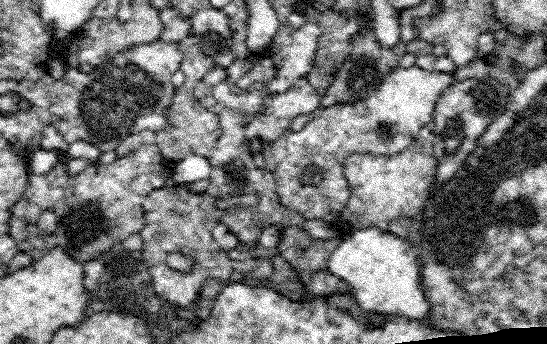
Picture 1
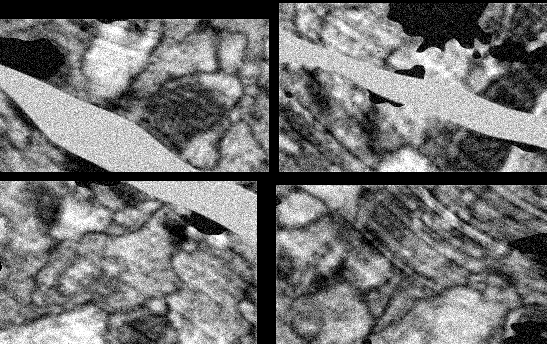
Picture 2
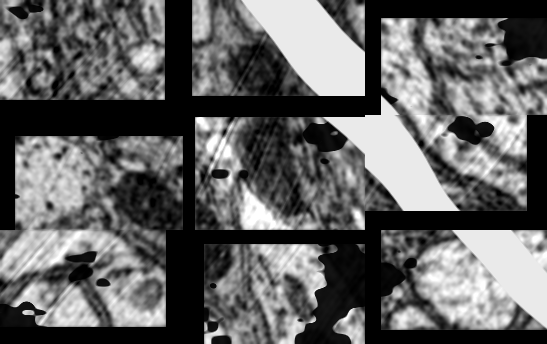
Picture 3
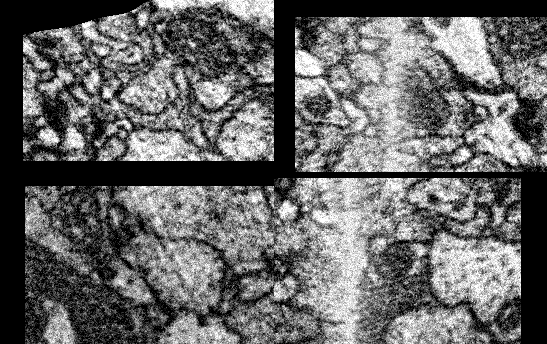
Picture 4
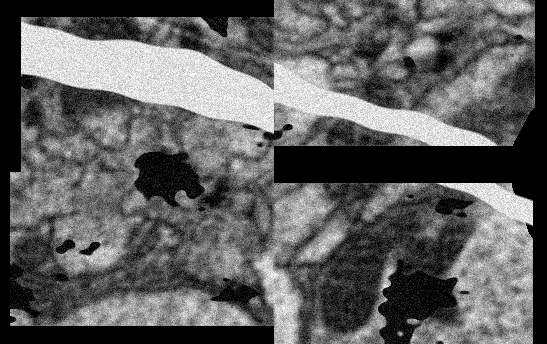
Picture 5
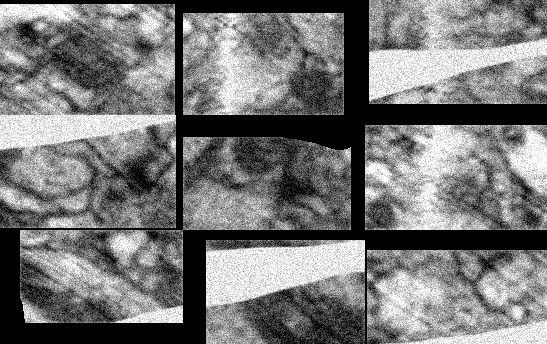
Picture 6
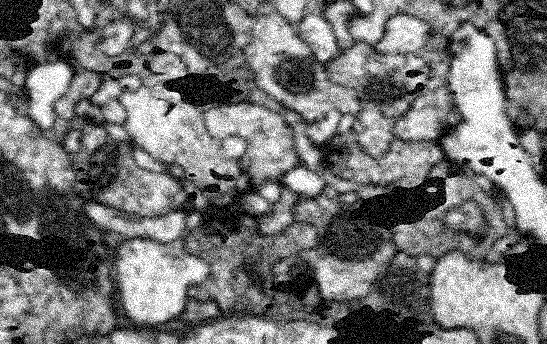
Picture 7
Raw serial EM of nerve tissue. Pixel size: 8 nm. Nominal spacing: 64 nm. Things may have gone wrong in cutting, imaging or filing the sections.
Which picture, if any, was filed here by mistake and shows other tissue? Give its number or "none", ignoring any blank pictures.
3

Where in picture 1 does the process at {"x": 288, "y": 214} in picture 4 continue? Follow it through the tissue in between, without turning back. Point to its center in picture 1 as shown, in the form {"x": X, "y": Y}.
{"x": 195, "y": 168}

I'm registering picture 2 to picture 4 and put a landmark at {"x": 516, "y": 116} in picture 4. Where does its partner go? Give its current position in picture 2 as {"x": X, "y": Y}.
{"x": 54, "y": 197}

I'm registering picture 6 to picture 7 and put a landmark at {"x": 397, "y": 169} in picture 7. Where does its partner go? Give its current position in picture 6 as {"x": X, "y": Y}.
{"x": 482, "y": 29}

